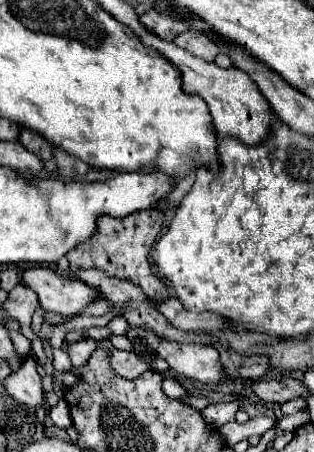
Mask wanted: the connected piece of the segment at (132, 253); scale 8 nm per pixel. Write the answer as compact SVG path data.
M157 208L133 212L125 218L113 218L107 214L99 216L93 236L89 236L85 242L77 244L73 250L67 252L67 260L71 264L71 270L101 268L101 270L109 272L111 276L125 278L125 280L131 280L133 284L141 286L151 302L155 302L155 304L165 302L165 298L169 298L167 286L161 278L157 278L153 274L151 262L149 262L151 246L155 244L159 232L163 228L163 222L165 222L165 214Z

